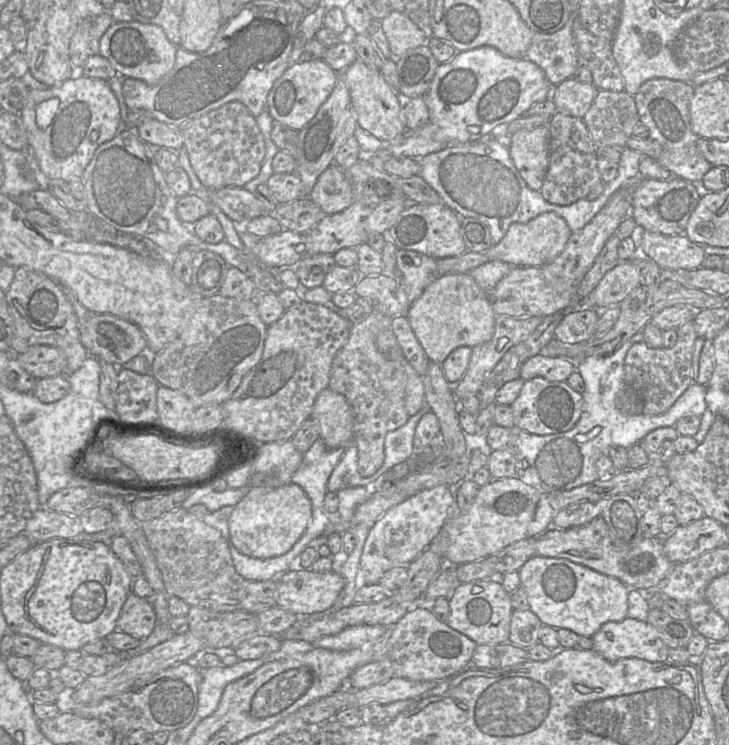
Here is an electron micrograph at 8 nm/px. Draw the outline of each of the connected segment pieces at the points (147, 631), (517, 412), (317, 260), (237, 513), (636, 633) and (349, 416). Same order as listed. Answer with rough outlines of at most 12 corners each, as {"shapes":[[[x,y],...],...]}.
{"shapes":[[[130,592],[117,629],[141,641],[155,623],[153,606]],[[535,377],[510,405],[515,426],[567,432],[583,396],[566,381]],[[333,254],[305,255],[295,266],[302,289],[322,286]],[[294,483],[255,485],[233,507],[230,539],[276,557],[304,533],[311,501]],[[609,621],[592,636],[609,661],[669,660],[669,647],[647,622]],[[322,390],[312,416],[329,449],[353,443],[354,414],[345,396]]]}

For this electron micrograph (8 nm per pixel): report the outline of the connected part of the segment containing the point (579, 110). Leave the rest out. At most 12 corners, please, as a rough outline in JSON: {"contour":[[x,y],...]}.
{"contour":[[571,77],[552,87],[557,110],[583,118],[598,88]]}

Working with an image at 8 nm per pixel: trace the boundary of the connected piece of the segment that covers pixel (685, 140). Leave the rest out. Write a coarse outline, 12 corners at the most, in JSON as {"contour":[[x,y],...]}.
{"contour":[[653,78],[633,97],[657,162],[698,184],[712,166],[691,130],[690,82]]}

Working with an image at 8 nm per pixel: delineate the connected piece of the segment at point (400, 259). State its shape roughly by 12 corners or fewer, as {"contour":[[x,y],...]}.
{"contour":[[398,248],[411,305],[439,277],[437,259]]}

